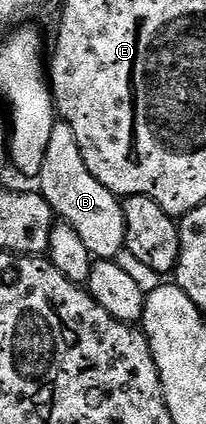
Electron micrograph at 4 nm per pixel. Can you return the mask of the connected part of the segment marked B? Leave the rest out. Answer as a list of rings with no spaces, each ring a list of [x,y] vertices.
[[[57,121],[52,126],[50,145],[46,145],[46,157],[42,161],[38,182],[40,194],[63,222],[74,225],[93,260],[116,259],[119,251],[125,250],[126,221],[121,200],[113,191],[106,189],[106,185],[102,185],[102,181],[98,181],[90,169],[86,169],[74,129],[70,129],[66,122]]]

